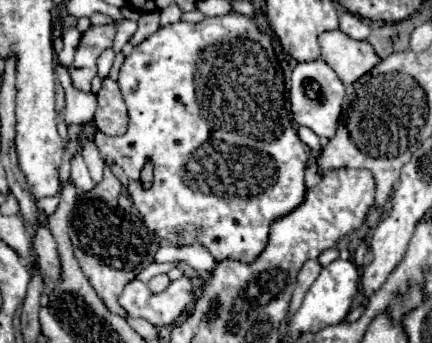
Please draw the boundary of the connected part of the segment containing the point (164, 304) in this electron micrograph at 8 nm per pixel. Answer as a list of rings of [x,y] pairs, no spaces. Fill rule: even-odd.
[[[188,276],[172,280],[160,294],[148,290],[142,280],[132,280],[120,294],[120,306],[130,314],[152,322],[154,326],[172,326],[180,314],[194,304],[194,286]]]

